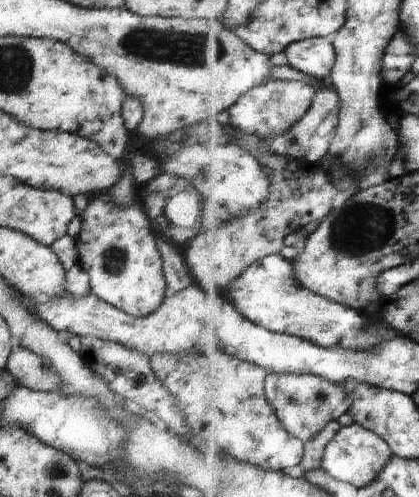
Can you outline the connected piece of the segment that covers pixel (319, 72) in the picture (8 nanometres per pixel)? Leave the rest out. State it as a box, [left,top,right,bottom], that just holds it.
[285,37,337,79]

